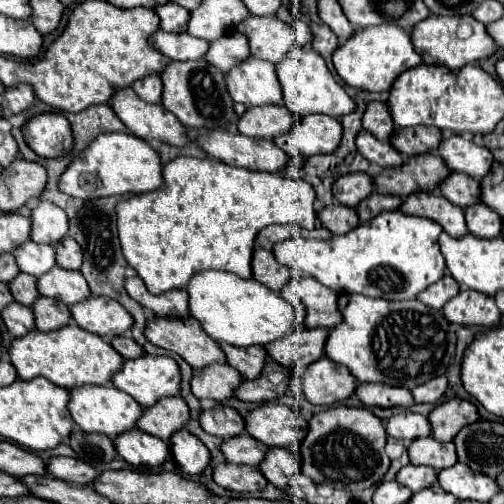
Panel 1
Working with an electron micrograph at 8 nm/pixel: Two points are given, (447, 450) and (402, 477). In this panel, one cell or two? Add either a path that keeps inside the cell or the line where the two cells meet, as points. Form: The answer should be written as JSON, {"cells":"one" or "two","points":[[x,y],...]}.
{"cells":"two","points":[[410,462],[416,466],[426,465],[429,467],[433,467],[433,469],[435,469],[435,471],[438,472]]}

